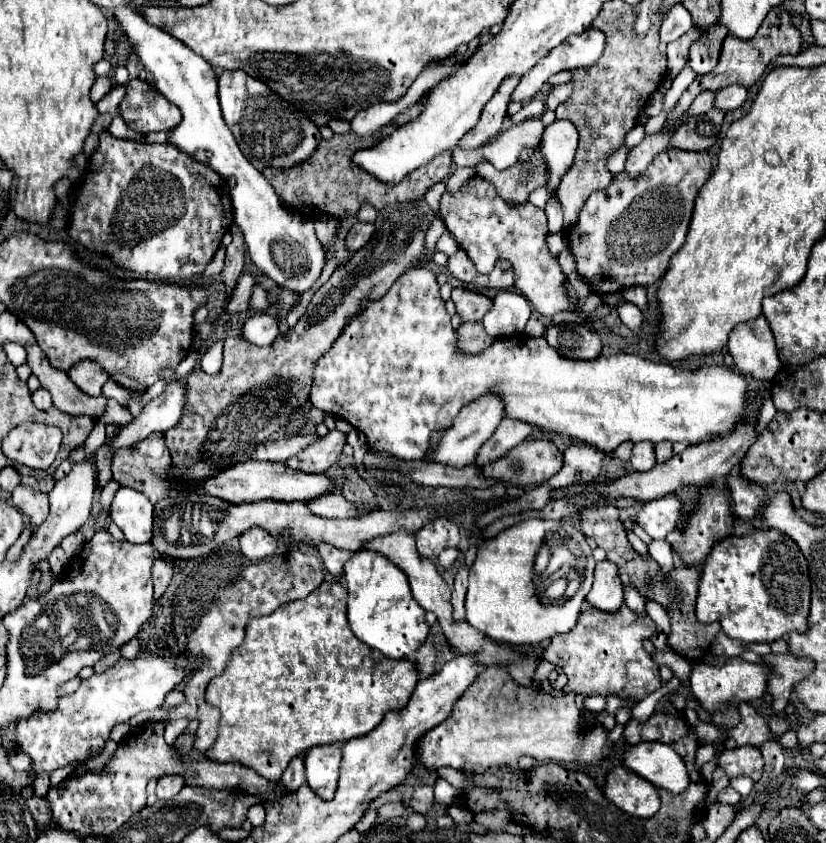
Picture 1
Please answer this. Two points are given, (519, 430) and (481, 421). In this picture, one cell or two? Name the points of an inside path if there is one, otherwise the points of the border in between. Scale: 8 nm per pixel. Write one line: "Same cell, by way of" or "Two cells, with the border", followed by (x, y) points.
Two cells, with the border (473, 466), (480, 447), (490, 439), (505, 416)

